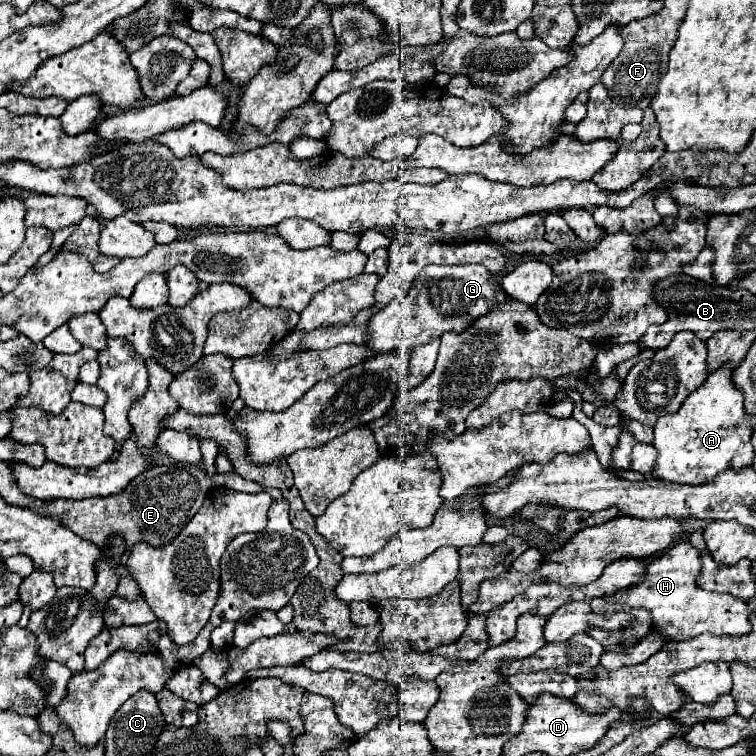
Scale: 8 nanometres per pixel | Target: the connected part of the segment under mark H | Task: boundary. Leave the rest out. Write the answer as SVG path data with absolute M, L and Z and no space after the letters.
M680 542L648 562L648 572L642 582L634 588L621 590L612 596L630 607L640 606L650 610L652 620L661 636L674 641L686 641L702 632L712 634L748 634L750 628L750 608L744 600L730 594L716 594L698 588L698 576L702 570L700 552L688 542Z

